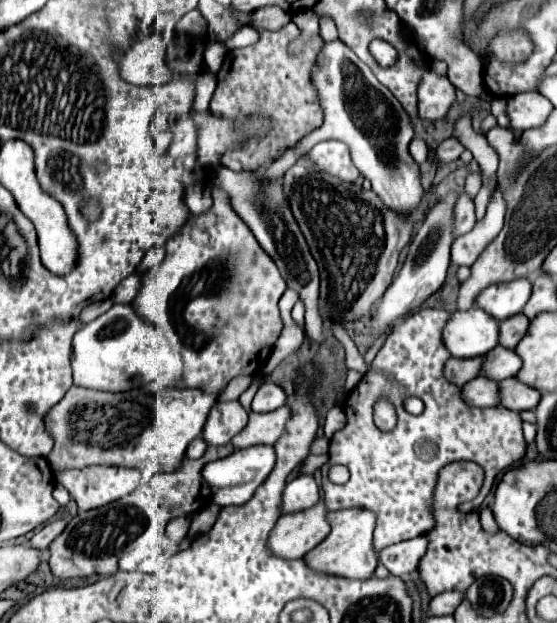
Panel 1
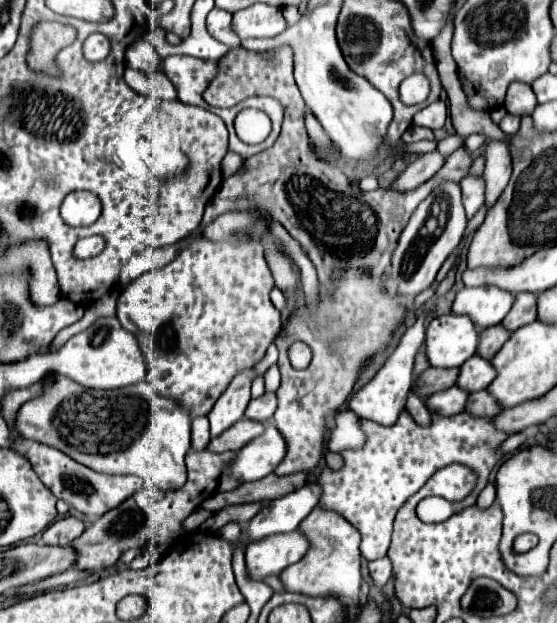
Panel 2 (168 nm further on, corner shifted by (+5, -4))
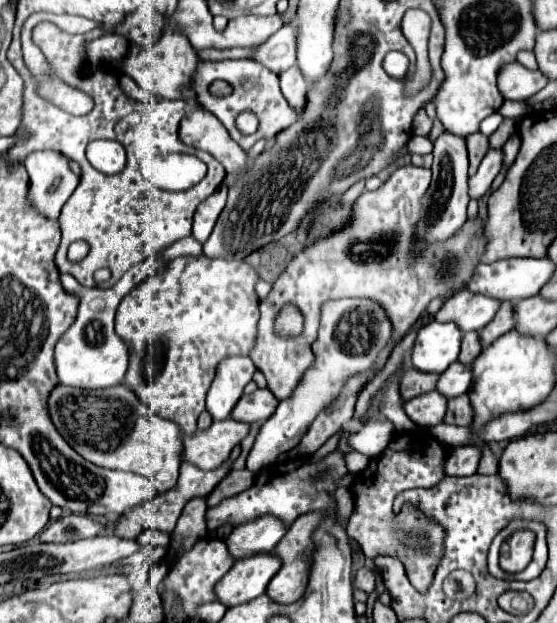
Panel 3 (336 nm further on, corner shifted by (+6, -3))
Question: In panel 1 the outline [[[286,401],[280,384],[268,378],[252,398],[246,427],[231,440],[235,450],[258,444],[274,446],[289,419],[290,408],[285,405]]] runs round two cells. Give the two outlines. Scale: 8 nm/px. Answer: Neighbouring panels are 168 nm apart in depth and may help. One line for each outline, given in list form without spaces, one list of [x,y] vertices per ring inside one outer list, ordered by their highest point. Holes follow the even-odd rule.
[[[270,378],[258,388],[256,395],[251,401],[251,412],[268,413],[283,407],[287,401],[286,393],[280,384],[273,382]]]
[[[285,404],[268,413],[249,412],[248,423],[240,434],[231,440],[231,445],[238,449],[253,447],[258,444],[275,445],[282,436],[286,420],[289,419],[290,408]]]

